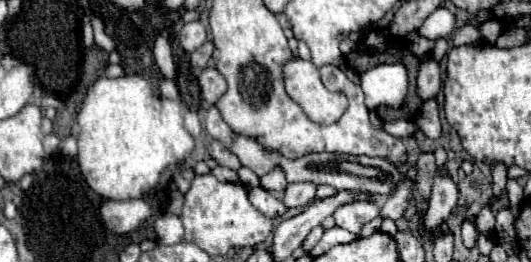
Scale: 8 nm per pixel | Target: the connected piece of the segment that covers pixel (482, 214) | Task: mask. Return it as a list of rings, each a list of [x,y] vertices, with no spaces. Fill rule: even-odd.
[[[485,206],[481,209],[476,217],[475,223],[480,233],[487,233],[495,229],[495,215],[490,211],[490,207]]]

